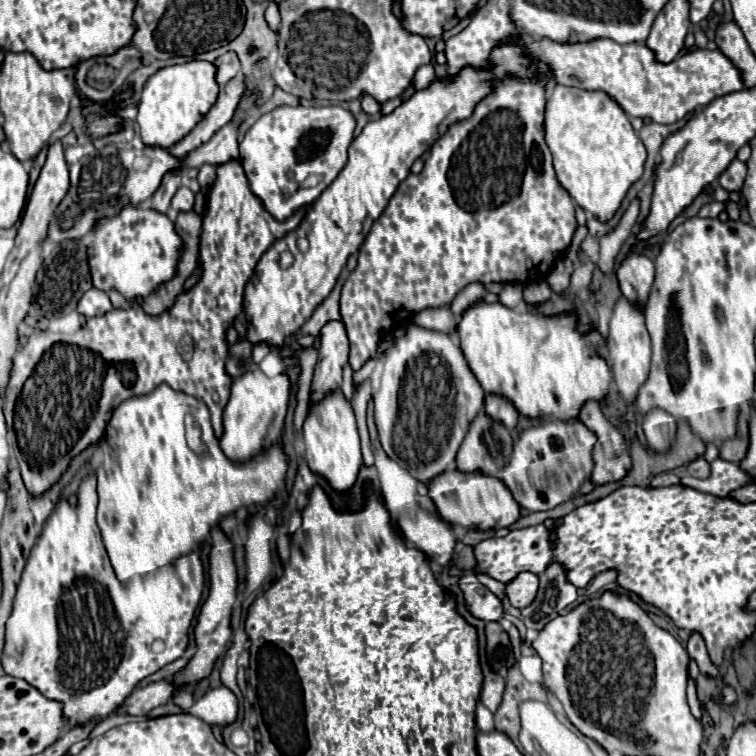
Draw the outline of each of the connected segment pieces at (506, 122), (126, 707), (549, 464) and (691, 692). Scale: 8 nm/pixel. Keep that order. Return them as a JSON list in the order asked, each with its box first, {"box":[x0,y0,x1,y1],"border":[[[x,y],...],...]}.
[{"box":[340,78,576,370],"border":[[[506,78],[504,82],[498,82],[494,92],[486,96],[476,108],[474,114],[468,120],[456,122],[448,128],[448,132],[434,142],[430,148],[430,154],[424,162],[424,170],[420,174],[410,174],[404,182],[400,182],[396,194],[390,198],[386,210],[380,214],[380,218],[372,224],[372,230],[368,232],[364,244],[360,246],[360,256],[358,256],[358,266],[356,270],[348,276],[348,280],[342,286],[342,296],[340,296],[340,316],[346,324],[348,338],[350,338],[350,366],[352,370],[360,370],[370,358],[376,356],[376,348],[380,342],[380,336],[388,326],[398,326],[398,320],[402,320],[406,314],[418,314],[420,310],[426,308],[440,308],[446,306],[454,300],[454,296],[470,282],[534,282],[542,280],[554,264],[560,260],[562,252],[570,246],[570,240],[576,230],[576,218],[574,218],[574,202],[568,196],[568,192],[560,186],[556,180],[556,172],[552,168],[552,156],[550,150],[544,142],[544,106],[546,106],[546,94],[544,94],[544,82],[530,82],[524,84],[522,80],[516,78]]]},{"box":[118,680,174,716],"border":[[[170,680],[152,682],[146,688],[134,688],[128,700],[124,700],[124,704],[118,708],[118,712],[130,716],[146,716],[156,706],[168,704],[172,692],[174,692],[174,684]]]},{"box":[498,420,596,512],"border":[[[548,420],[520,434],[514,446],[514,454],[498,478],[502,478],[508,486],[521,485],[521,507],[530,512],[550,510],[576,496],[582,482],[590,478],[594,444],[596,434],[588,432],[580,420]]]},{"box":[686,679,702,720],"border":[[[688,679],[686,693],[687,693],[687,701],[692,714],[696,716],[698,720],[702,720],[701,707],[697,698],[696,685],[692,679]]]}]

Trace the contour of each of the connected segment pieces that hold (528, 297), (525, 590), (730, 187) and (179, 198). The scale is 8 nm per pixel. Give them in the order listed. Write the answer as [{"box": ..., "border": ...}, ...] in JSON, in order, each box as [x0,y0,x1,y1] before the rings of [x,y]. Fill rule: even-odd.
[{"box":[524,282,552,308],"border":[[[536,282],[536,284],[526,284],[524,286],[524,302],[532,308],[536,308],[538,304],[544,304],[550,298],[552,290],[546,282]]]},{"box":[506,572,538,608],"border":[[[520,572],[516,580],[510,580],[506,584],[506,598],[510,600],[512,606],[516,608],[526,608],[538,592],[538,576],[532,572]]]},{"box":[718,160,746,192],"border":[[[732,160],[730,166],[720,174],[718,184],[720,184],[724,190],[734,192],[734,190],[740,190],[740,188],[742,188],[744,178],[746,178],[746,164],[740,162],[740,160]]]},{"box":[172,186,194,212],"border":[[[180,186],[176,196],[172,198],[172,210],[174,212],[188,212],[188,210],[192,210],[192,206],[194,206],[192,190],[186,186]]]}]

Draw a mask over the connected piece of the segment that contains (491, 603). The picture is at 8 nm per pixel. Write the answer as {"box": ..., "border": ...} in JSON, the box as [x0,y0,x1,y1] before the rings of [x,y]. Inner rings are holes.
{"box":[460,582,502,622],"border":[[[472,582],[472,584],[460,584],[460,588],[464,592],[464,598],[466,598],[466,604],[468,604],[470,612],[476,618],[486,620],[486,622],[502,618],[500,598],[494,592],[490,592],[484,584]]]}

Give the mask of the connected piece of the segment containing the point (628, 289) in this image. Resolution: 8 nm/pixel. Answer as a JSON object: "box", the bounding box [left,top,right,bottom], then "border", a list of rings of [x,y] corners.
{"box":[616,252,654,308],"border":[[[628,252],[628,256],[620,262],[616,276],[622,294],[630,302],[644,308],[644,300],[648,298],[648,292],[654,282],[654,262],[648,256]]]}

